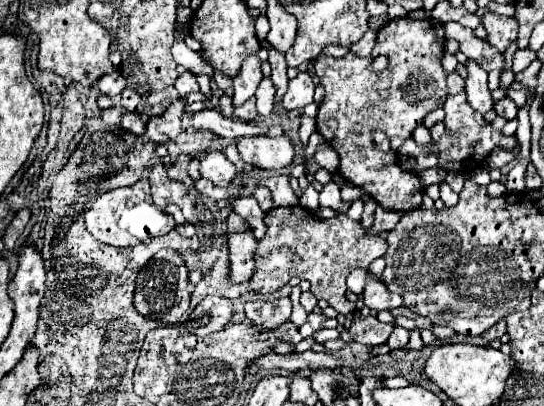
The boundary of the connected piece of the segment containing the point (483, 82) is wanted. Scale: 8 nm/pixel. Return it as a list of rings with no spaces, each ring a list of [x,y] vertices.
[[[469,61],[467,69],[469,69],[469,77],[465,79],[467,101],[471,103],[473,109],[477,109],[479,113],[485,115],[495,105],[491,99],[491,91],[487,87],[487,71],[481,69],[475,61]]]

